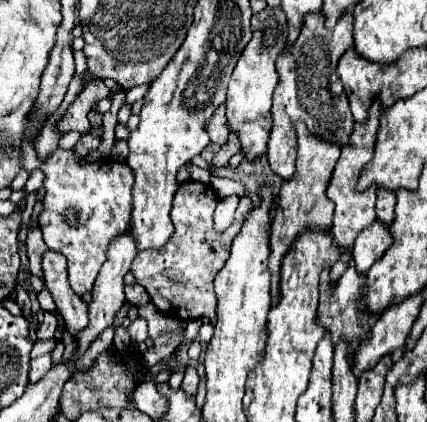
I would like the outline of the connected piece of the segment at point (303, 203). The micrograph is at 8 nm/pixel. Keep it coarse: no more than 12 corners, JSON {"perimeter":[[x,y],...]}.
{"perimeter":[[297,129],[297,171],[271,225],[271,295],[281,257],[307,227],[329,229],[327,185],[341,145]]}

